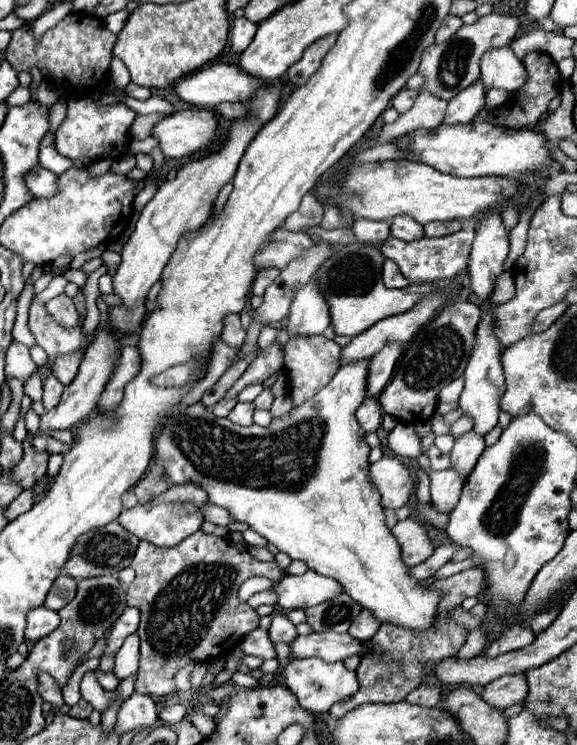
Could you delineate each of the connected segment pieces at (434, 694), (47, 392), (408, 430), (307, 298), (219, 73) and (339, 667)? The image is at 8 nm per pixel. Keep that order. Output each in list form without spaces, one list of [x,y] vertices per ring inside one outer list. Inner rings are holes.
[[[419,686],[405,700],[411,702],[411,704],[419,704],[419,706],[431,708],[431,706],[437,706],[441,702],[441,698],[443,698],[443,694],[441,694],[439,686]]]
[[[53,375],[43,382],[42,403],[46,411],[51,410],[59,403],[63,390],[64,386]]]
[[[399,422],[389,432],[389,448],[403,458],[419,458],[421,456],[421,440],[415,434],[411,424]]]
[[[315,280],[303,286],[291,304],[291,314],[287,320],[289,336],[317,336],[329,326],[329,308],[321,296]]]
[[[211,64],[211,66],[197,70],[195,74],[187,74],[181,80],[177,80],[175,92],[187,104],[193,104],[199,108],[213,108],[221,102],[247,102],[251,94],[263,84],[265,82],[243,74],[235,64]]]
[[[293,658],[287,666],[283,666],[277,684],[289,688],[297,696],[299,706],[303,710],[307,710],[307,712],[313,712],[313,714],[329,712],[329,708],[335,702],[353,696],[357,692],[357,688],[359,688],[355,672],[349,672],[343,662],[327,664],[327,662],[319,660],[319,658],[303,658],[303,660]]]

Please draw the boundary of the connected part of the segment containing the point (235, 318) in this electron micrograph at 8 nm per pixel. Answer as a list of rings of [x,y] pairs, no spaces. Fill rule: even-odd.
[[[231,314],[225,318],[225,328],[223,328],[223,334],[221,334],[221,340],[225,344],[229,344],[231,348],[241,348],[243,346],[243,340],[245,340],[245,330],[239,322],[239,314]]]

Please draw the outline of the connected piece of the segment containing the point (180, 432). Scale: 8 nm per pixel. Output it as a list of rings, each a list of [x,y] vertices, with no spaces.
[[[357,360],[357,362],[351,362],[351,364],[343,364],[337,370],[337,374],[333,376],[333,380],[321,392],[317,392],[305,404],[293,408],[289,414],[285,414],[281,418],[275,418],[269,424],[269,428],[261,428],[257,424],[251,424],[247,428],[237,426],[229,418],[217,418],[201,402],[187,406],[183,412],[173,412],[167,418],[167,422],[165,422],[163,430],[161,430],[161,436],[155,442],[157,460],[163,464],[165,476],[169,478],[169,482],[173,482],[173,484],[193,482],[193,484],[201,486],[209,494],[209,504],[217,504],[217,506],[229,510],[231,516],[233,516],[233,520],[249,524],[255,532],[259,532],[261,536],[265,536],[267,542],[275,544],[281,552],[289,554],[293,560],[305,562],[317,574],[335,578],[343,586],[343,592],[345,594],[349,594],[361,608],[371,610],[371,614],[375,616],[375,620],[387,622],[387,624],[395,624],[395,626],[401,626],[401,628],[407,628],[407,630],[413,630],[415,634],[423,634],[423,632],[427,632],[429,628],[435,626],[441,592],[431,590],[429,586],[423,586],[421,582],[417,582],[415,578],[411,578],[409,566],[403,564],[403,552],[399,552],[399,542],[395,540],[395,536],[391,536],[391,530],[385,526],[383,506],[379,504],[379,492],[375,492],[375,486],[371,486],[371,478],[369,478],[369,446],[365,442],[365,434],[363,434],[359,422],[355,420],[355,410],[367,398],[367,364],[369,364],[369,360]]]

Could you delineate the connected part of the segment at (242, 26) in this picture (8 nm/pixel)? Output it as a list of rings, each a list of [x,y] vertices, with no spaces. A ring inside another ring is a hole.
[[[237,18],[231,30],[231,48],[235,52],[243,52],[243,48],[247,48],[247,44],[253,40],[255,30],[257,30],[257,24],[249,22],[247,18]]]

